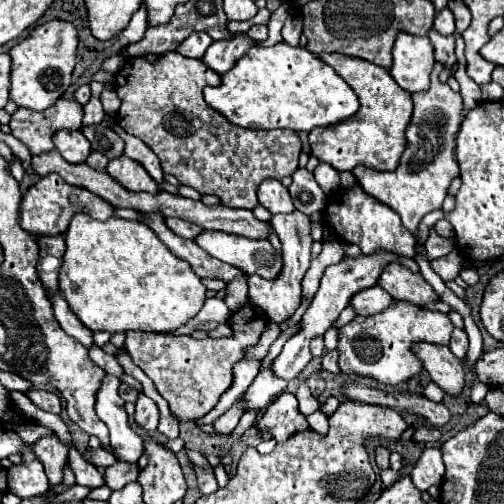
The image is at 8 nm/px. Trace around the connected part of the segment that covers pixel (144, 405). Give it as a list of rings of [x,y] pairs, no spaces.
[[[144,394],[138,396],[134,420],[136,420],[138,426],[146,428],[148,432],[152,432],[152,430],[158,428],[158,408],[156,408],[156,404],[154,404],[148,396],[144,396]]]

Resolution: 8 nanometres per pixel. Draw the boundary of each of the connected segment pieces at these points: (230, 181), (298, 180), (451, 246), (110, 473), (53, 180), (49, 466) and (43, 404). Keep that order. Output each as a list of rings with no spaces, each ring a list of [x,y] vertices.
[[[176,52],[162,54],[162,58],[154,64],[146,62],[144,58],[128,58],[124,68],[116,74],[116,92],[122,100],[116,122],[124,132],[140,138],[160,158],[162,170],[176,176],[180,184],[190,186],[200,194],[214,194],[230,208],[252,210],[258,204],[256,190],[260,182],[266,178],[280,180],[298,168],[302,148],[300,138],[294,130],[250,130],[234,126],[206,104],[202,96],[206,86],[220,86],[220,76],[200,60],[190,60]]]
[[[298,168],[292,174],[292,186],[288,190],[290,190],[296,210],[300,210],[306,216],[322,212],[326,206],[326,194],[316,184],[314,174],[308,172],[306,168]]]
[[[431,228],[429,237],[424,246],[430,261],[445,256],[456,249],[456,244],[452,239],[438,236],[434,228]]]
[[[116,462],[110,468],[106,468],[106,486],[110,490],[120,490],[124,484],[136,480],[140,474],[138,464],[130,466],[128,462]]]
[[[48,174],[24,194],[22,204],[20,204],[20,220],[18,222],[20,222],[22,230],[26,230],[32,236],[58,236],[68,230],[72,216],[78,212],[86,212],[94,220],[108,220],[110,216],[114,216],[114,206],[108,204],[106,200],[98,198],[96,194],[92,194],[86,188],[72,186],[72,184],[64,182],[58,174]]]
[[[42,438],[34,446],[34,452],[38,460],[44,464],[50,486],[54,488],[62,484],[62,478],[64,478],[62,472],[64,472],[64,466],[68,464],[68,446],[64,446],[58,438]]]
[[[28,390],[26,396],[42,410],[46,412],[52,412],[52,414],[60,414],[60,398],[54,394],[54,392],[48,392],[48,390]]]

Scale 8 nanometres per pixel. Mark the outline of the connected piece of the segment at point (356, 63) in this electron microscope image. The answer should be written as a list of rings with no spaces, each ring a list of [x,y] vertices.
[[[322,54],[320,58],[356,90],[356,96],[360,98],[360,110],[346,122],[312,130],[312,154],[338,172],[352,172],[358,164],[376,170],[396,170],[406,148],[404,132],[412,118],[412,94],[406,94],[406,90],[402,90],[382,66],[374,66],[360,58],[346,58],[342,54]]]

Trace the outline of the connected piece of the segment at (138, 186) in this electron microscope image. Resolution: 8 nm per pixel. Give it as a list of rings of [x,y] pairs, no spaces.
[[[122,156],[122,158],[114,158],[108,162],[106,172],[120,182],[126,190],[130,192],[150,192],[150,194],[158,194],[158,184],[150,178],[150,174],[132,158]]]

